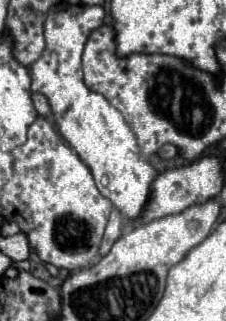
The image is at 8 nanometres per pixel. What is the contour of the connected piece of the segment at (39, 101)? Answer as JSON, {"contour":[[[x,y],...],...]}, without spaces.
{"contour":[[[34,93],[34,95],[32,95],[32,101],[34,101],[34,109],[36,109],[40,115],[44,115],[44,117],[50,117],[50,115],[52,115],[52,109],[50,109],[50,105],[48,105],[48,99],[46,99],[42,93]]]}

